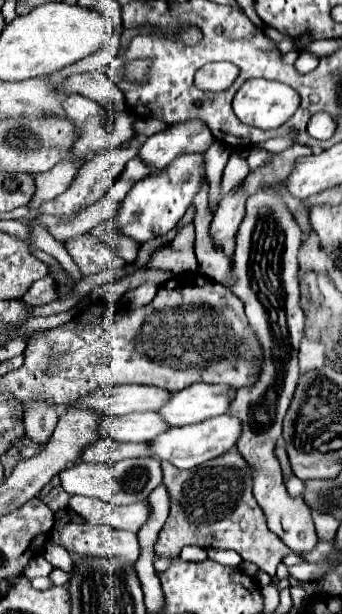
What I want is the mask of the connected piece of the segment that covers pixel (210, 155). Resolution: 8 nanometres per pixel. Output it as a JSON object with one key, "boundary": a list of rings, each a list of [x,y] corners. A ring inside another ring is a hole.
{"boundary":[[[217,142],[207,150],[207,182],[211,186],[221,184],[223,168],[225,168],[229,156],[231,156],[231,152],[223,144],[217,144]]]}

